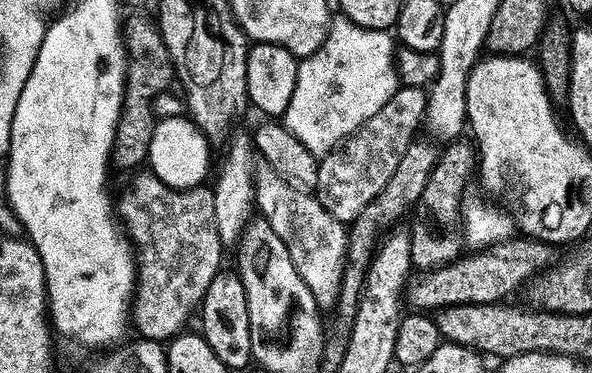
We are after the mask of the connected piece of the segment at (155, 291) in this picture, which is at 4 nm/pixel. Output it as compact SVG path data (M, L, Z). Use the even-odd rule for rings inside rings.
M144 171L132 181L128 193L118 197L119 218L123 230L134 246L138 258L138 284L134 298L134 325L140 328L139 336L146 341L171 342L185 332L184 323L191 319L204 304L210 283L222 272L226 247L216 226L216 194L211 188L199 187L187 192L171 189L151 171Z

